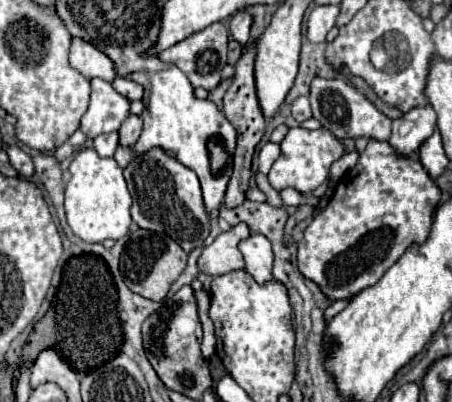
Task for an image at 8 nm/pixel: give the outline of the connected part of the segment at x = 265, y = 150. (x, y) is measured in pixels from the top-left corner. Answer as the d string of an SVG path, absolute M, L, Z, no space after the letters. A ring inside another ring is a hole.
M274 142L264 144L262 150L260 150L260 154L258 154L258 170L262 174L268 174L270 168L272 168L272 164L276 162L278 154L280 154L280 146L278 144L274 144Z

